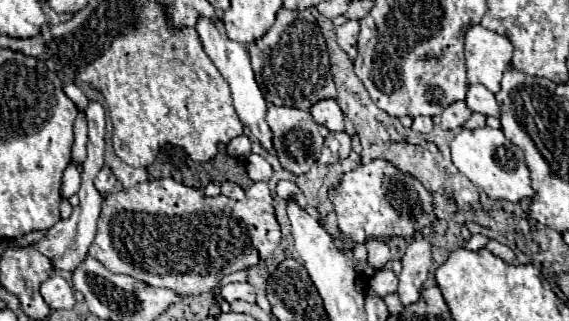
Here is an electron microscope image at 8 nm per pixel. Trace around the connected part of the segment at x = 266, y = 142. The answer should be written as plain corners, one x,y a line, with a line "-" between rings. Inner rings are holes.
198,17
196,31
200,35
200,41
202,41
202,47
204,47
206,55
212,59
212,63
216,65
216,69
224,75
224,79
230,85
232,99
234,99
234,109
236,109
240,121
250,129
250,133
260,141
260,145
266,151
274,153
274,149
272,149
272,133
270,133
270,127
264,121
266,119
266,99
262,97
262,91
256,85
256,79
254,79
254,73
252,73
252,67
250,67
250,57
248,57
246,45
236,43
236,41
232,41
228,37
222,19
216,19
214,21
210,17

